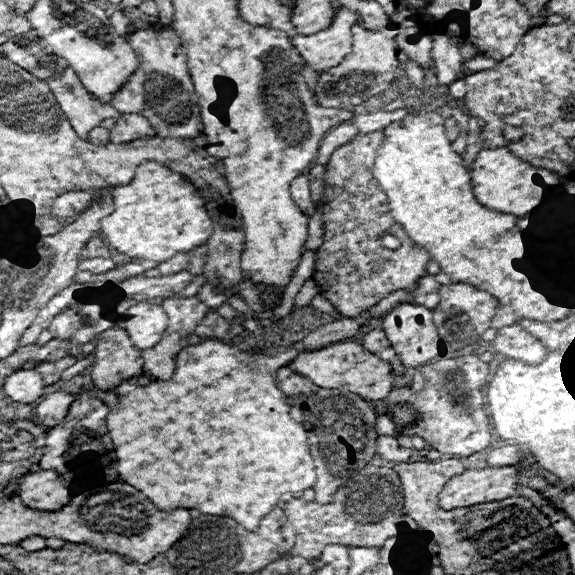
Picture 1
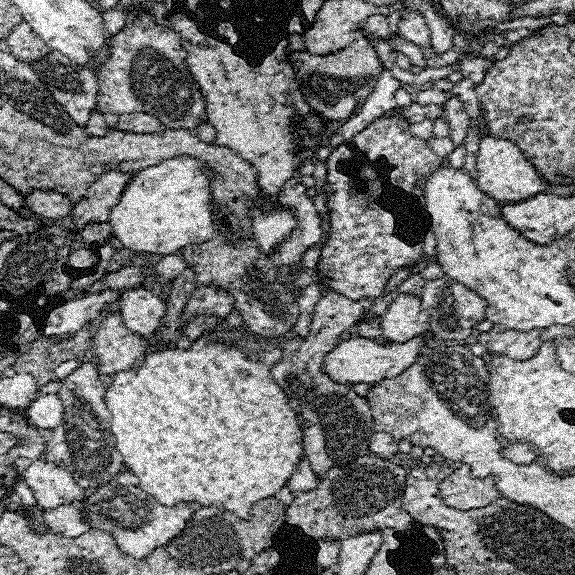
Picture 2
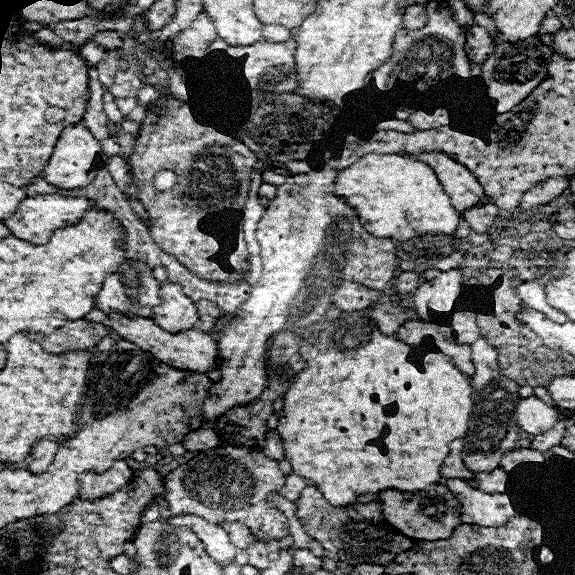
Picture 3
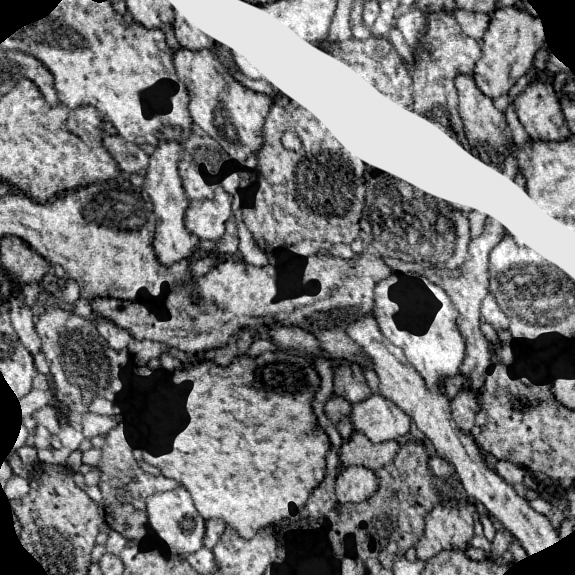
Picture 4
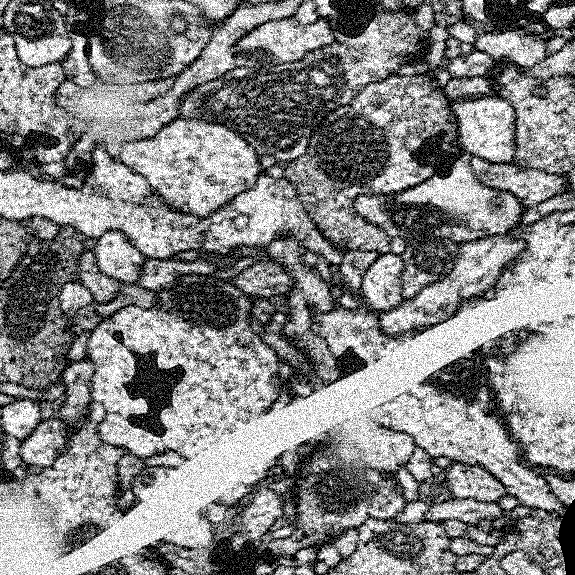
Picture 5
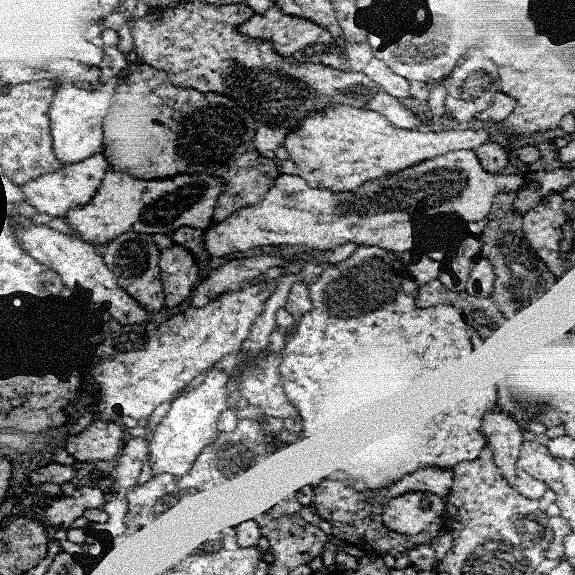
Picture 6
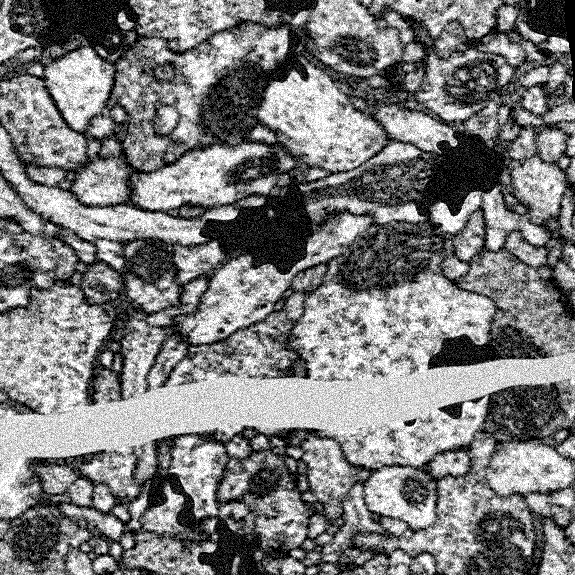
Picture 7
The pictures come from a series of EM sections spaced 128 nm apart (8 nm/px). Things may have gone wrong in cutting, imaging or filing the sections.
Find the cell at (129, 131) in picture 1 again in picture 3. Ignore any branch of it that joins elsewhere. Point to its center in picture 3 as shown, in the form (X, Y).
(423, 120)

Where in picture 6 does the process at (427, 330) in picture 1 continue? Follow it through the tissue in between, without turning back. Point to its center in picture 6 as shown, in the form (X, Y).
(179, 273)

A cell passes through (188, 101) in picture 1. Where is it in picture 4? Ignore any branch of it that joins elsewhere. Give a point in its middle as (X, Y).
(544, 300)

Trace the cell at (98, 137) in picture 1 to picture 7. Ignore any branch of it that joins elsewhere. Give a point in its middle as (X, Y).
(534, 99)

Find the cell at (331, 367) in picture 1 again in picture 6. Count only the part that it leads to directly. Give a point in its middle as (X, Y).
(82, 269)

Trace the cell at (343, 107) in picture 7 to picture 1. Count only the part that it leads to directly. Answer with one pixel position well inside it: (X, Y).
(156, 215)

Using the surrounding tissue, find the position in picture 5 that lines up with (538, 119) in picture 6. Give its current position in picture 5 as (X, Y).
(16, 111)

